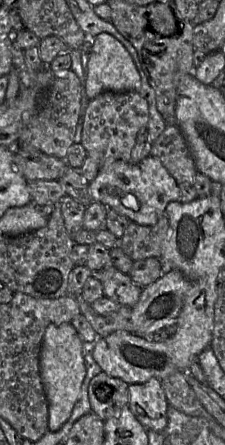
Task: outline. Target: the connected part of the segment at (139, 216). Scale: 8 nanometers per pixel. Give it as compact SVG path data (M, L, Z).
M153 155L138 163L106 159L96 178L89 183L89 193L92 202L99 202L108 208L113 208L131 221L144 226L155 225L165 214L170 202L181 200L178 182Z

